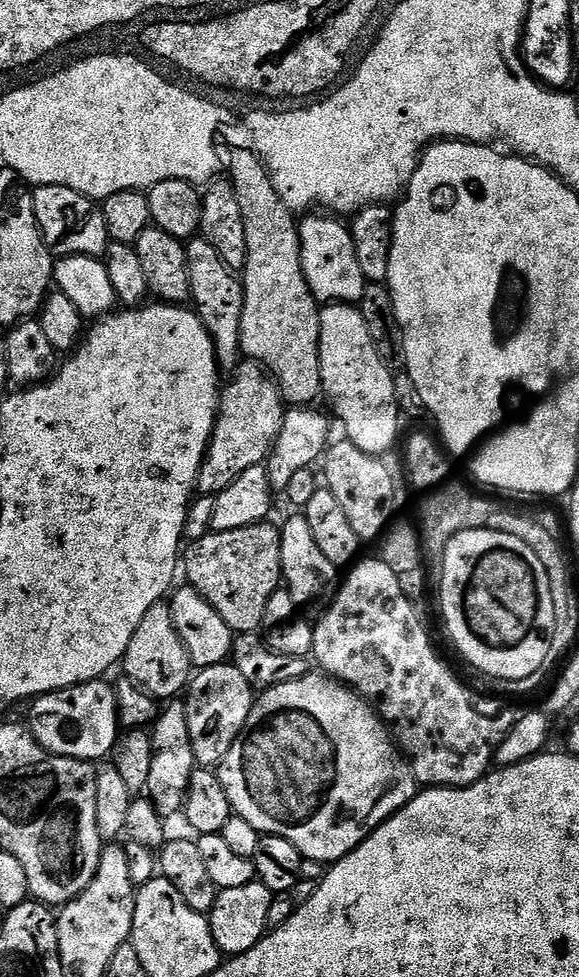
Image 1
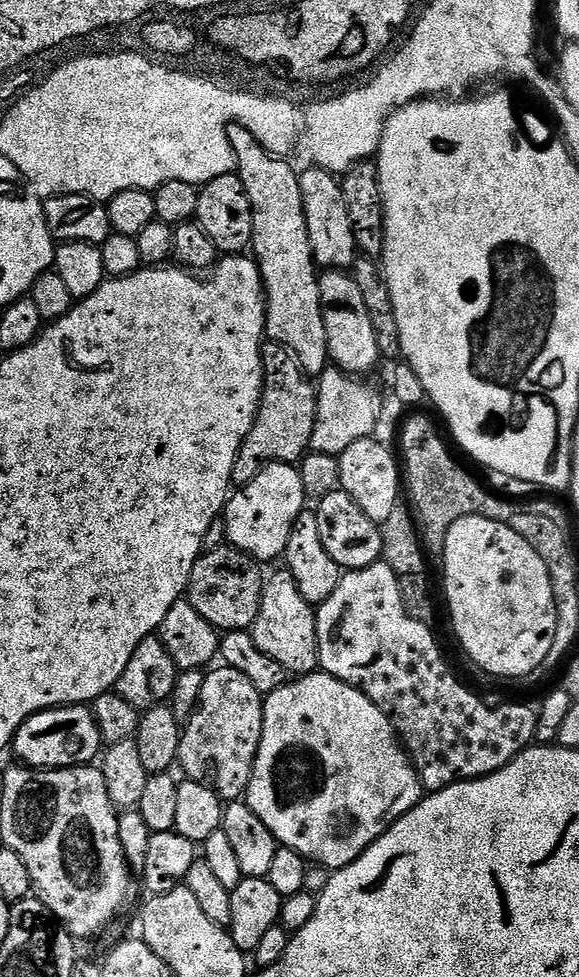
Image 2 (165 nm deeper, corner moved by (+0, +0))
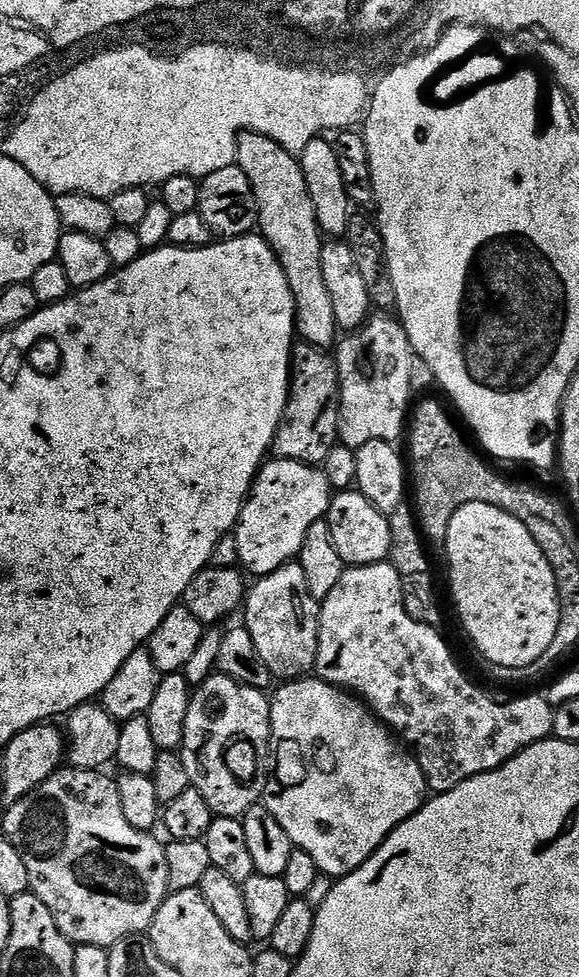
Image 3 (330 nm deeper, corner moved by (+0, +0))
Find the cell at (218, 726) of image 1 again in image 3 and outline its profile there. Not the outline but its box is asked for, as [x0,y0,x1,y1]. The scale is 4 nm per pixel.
[179,674,272,818]

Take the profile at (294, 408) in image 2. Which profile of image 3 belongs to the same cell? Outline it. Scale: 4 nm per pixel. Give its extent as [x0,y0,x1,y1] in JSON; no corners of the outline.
[272,343,340,465]

